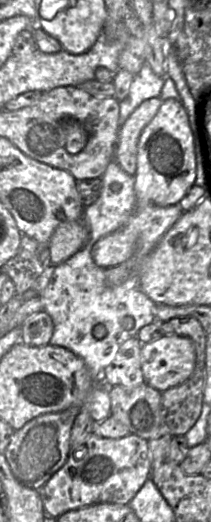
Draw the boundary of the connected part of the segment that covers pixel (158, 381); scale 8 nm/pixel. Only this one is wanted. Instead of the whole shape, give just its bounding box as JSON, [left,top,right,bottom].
[141,335,195,392]

